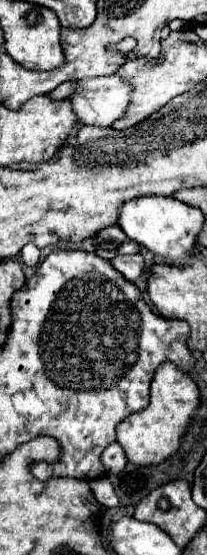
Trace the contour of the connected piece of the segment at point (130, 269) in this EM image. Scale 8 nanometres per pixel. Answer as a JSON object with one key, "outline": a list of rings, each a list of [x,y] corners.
{"outline":[[[142,254],[114,256],[114,258],[110,260],[110,264],[112,264],[122,276],[126,276],[130,282],[144,274],[144,258],[142,258]]]}

